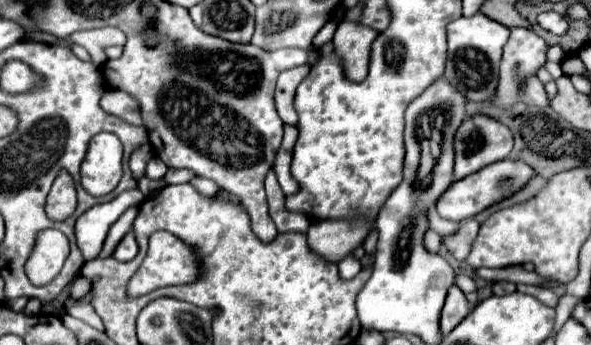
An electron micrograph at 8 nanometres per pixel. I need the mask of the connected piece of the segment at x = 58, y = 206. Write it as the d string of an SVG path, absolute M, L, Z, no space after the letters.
M61 171L47 195L45 211L53 221L63 221L75 211L75 205L77 205L77 193L73 177L67 171Z

